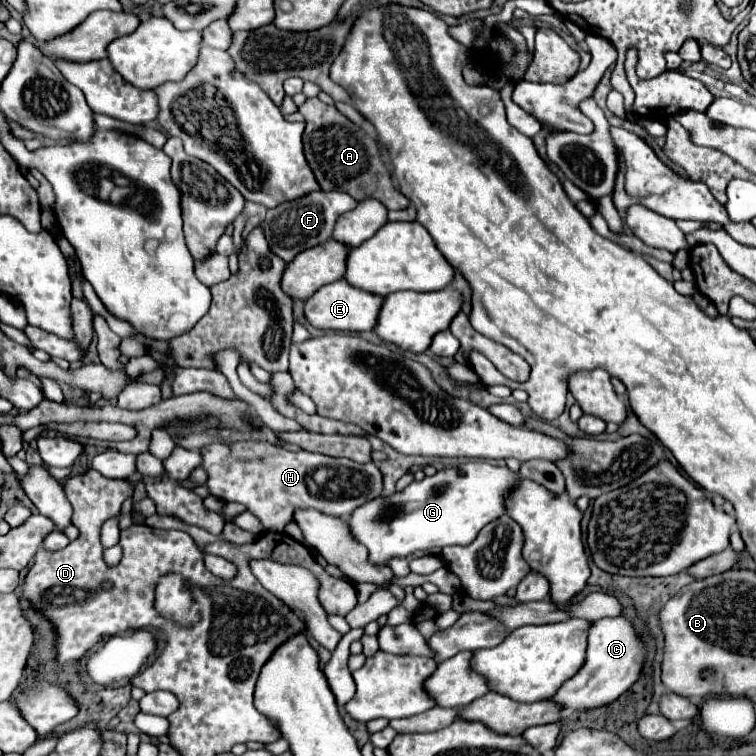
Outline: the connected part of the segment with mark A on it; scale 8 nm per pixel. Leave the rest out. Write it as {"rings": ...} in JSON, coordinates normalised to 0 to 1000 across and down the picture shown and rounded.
{"rings":[[[419,128],[406,131],[396,142],[396,149],[403,155],[403,163],[406,163],[403,173],[401,173],[403,208],[406,208],[406,216],[414,224],[427,253],[462,255],[472,266],[499,263],[515,279],[541,274],[541,263],[533,261],[522,250],[515,224],[501,210],[501,194],[491,179],[485,179],[478,168],[464,163],[440,139],[425,136]]]}

